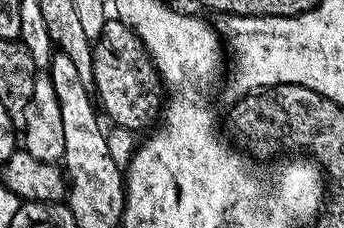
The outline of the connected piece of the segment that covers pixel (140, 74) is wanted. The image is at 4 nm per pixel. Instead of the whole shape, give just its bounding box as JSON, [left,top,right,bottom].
[93,19,164,129]

